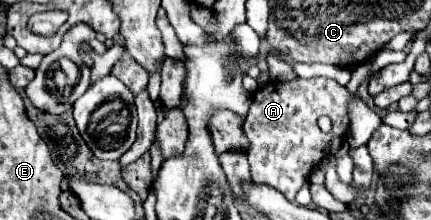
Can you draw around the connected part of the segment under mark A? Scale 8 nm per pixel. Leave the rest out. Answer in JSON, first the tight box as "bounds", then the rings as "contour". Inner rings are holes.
{"bounds":[244,77,352,201],"contour":[[[296,77],[294,81],[288,81],[288,83],[266,83],[266,85],[262,85],[254,93],[254,101],[252,101],[250,111],[246,115],[246,121],[244,121],[244,133],[250,139],[248,161],[250,161],[250,169],[252,169],[252,181],[262,183],[262,185],[270,185],[270,187],[278,189],[280,193],[284,193],[288,201],[294,201],[294,197],[302,189],[302,185],[308,183],[312,167],[318,165],[328,155],[332,139],[334,137],[342,137],[342,139],[346,137],[348,125],[350,125],[346,103],[350,101],[350,97],[352,95],[346,91],[346,87],[342,87],[334,79],[326,79],[326,77],[314,77],[314,79]],[[320,115],[328,115],[332,119],[332,131],[330,133],[320,131],[320,127],[318,127]]]}

